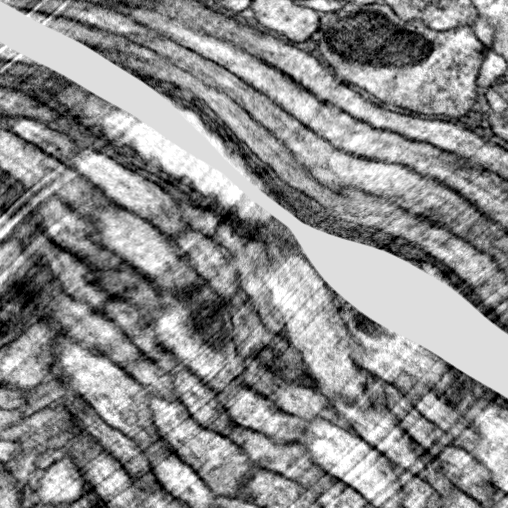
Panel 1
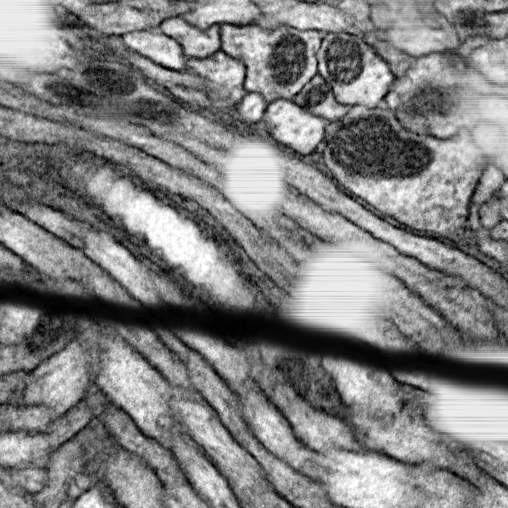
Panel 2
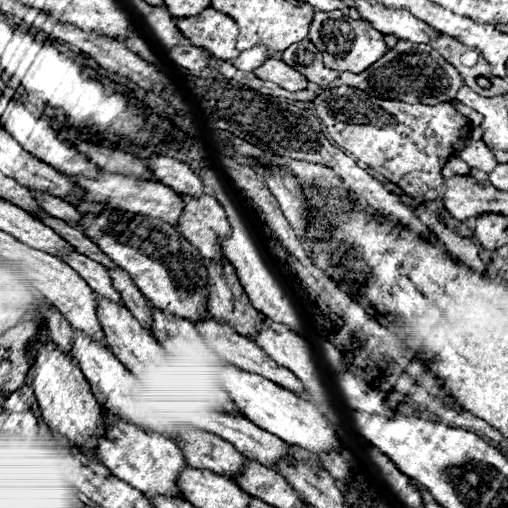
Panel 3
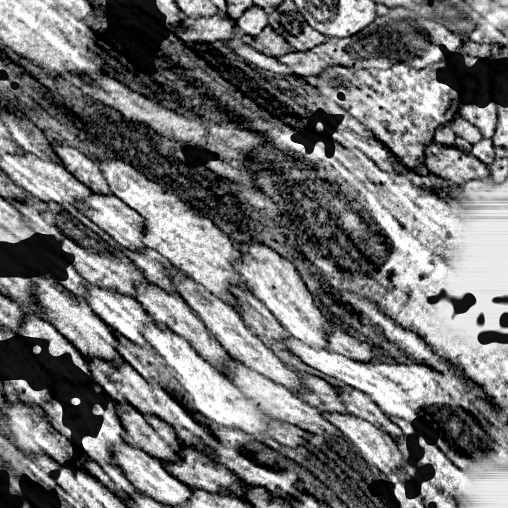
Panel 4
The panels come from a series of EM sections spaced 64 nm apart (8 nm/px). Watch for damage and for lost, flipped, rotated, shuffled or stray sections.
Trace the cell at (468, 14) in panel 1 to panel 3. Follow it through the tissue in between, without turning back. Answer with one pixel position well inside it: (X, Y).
(413, 74)

